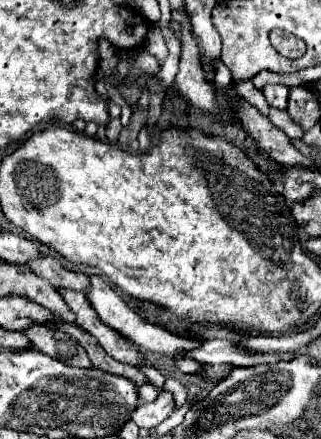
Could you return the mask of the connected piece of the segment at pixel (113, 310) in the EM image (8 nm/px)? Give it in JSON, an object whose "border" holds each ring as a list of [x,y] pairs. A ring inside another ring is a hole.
{"border":[[[93,276],[93,278],[91,278],[91,294],[87,294],[87,298],[89,298],[91,306],[95,308],[95,312],[99,314],[99,318],[101,318],[103,324],[107,324],[109,328],[117,330],[119,334],[123,334],[125,338],[129,338],[133,344],[141,346],[143,350],[159,352],[159,354],[165,354],[165,356],[175,358],[175,356],[183,356],[185,352],[195,350],[195,348],[201,346],[199,340],[189,340],[189,338],[175,336],[175,334],[171,334],[171,332],[167,332],[167,330],[163,330],[163,328],[159,328],[159,326],[153,326],[153,324],[141,320],[141,318],[117,296],[117,292],[115,292],[103,278],[99,278],[99,276]]]}

